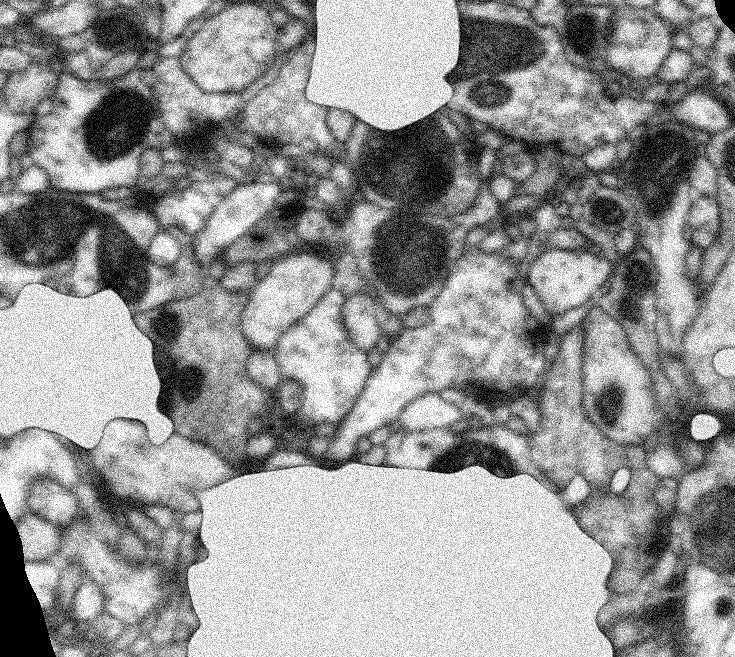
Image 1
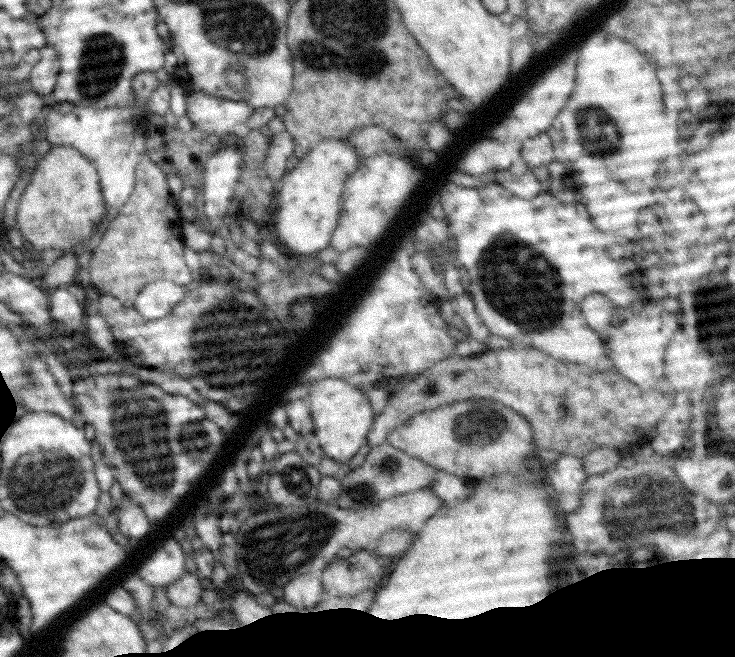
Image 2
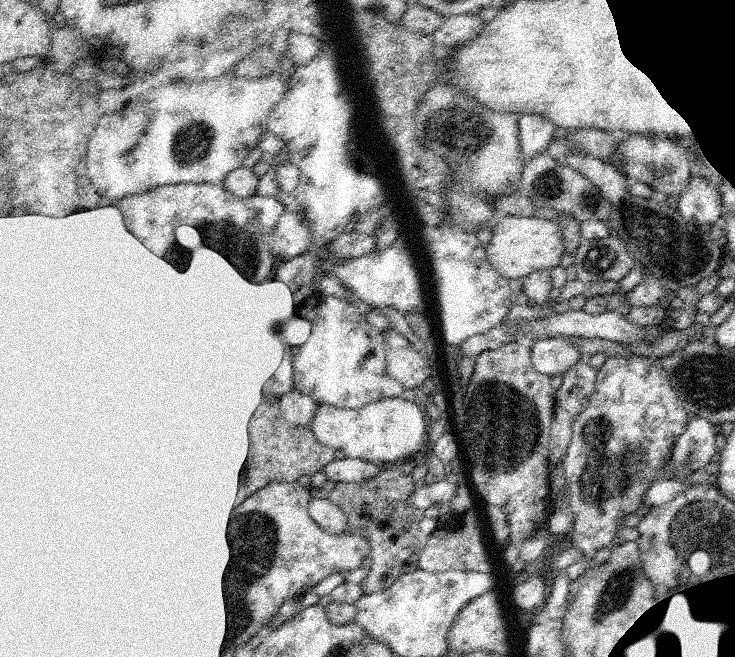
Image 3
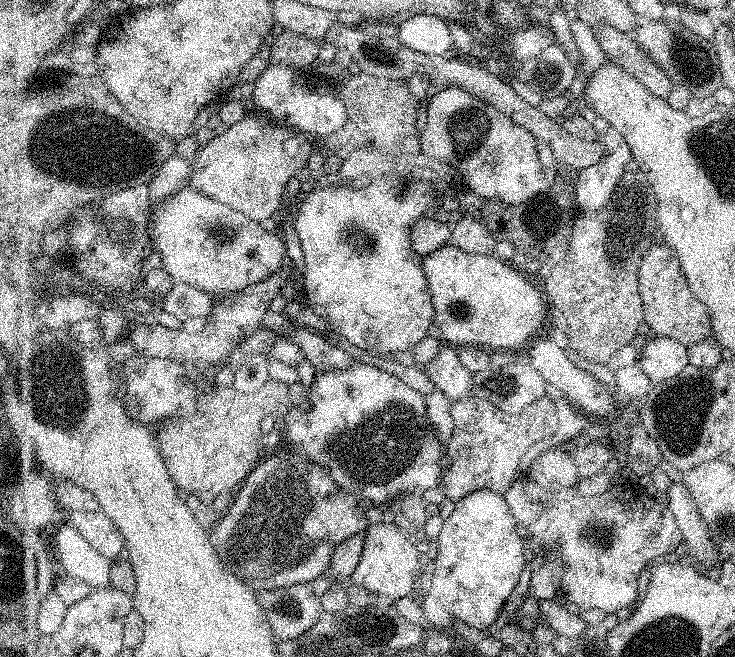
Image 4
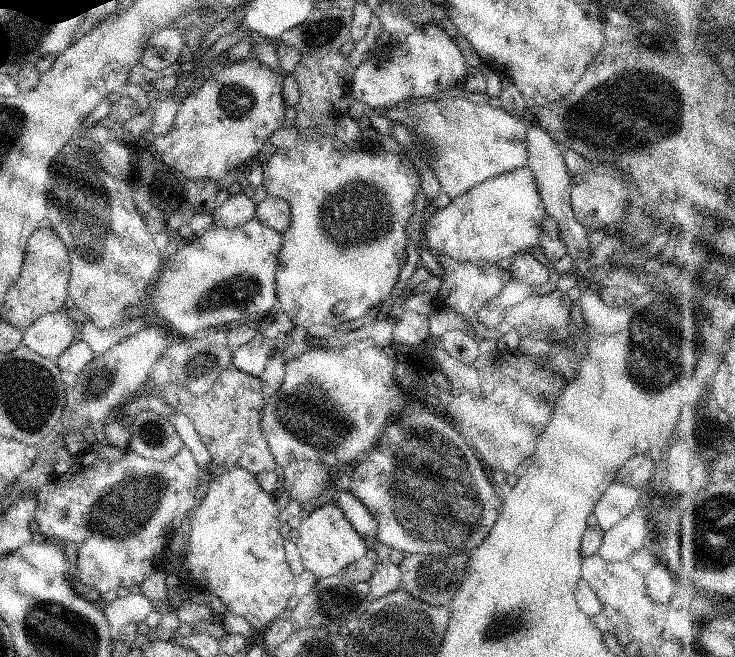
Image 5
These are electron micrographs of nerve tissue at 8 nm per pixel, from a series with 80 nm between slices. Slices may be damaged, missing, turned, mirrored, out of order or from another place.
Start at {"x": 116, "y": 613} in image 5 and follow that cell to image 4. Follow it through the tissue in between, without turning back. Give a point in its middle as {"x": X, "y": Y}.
{"x": 550, "y": 613}

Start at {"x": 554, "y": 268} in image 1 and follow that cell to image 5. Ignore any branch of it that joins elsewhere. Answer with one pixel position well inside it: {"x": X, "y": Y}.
{"x": 325, "y": 544}

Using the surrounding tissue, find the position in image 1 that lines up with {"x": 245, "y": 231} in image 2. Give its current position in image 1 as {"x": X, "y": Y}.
{"x": 304, "y": 205}

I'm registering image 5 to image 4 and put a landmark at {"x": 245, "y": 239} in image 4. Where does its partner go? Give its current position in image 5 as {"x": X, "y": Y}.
{"x": 464, "y": 209}

